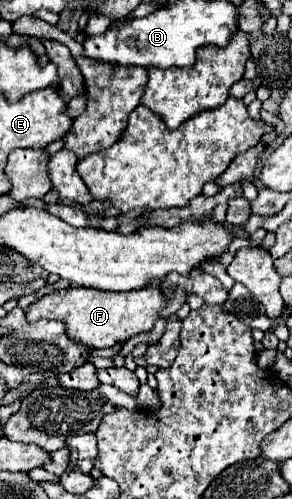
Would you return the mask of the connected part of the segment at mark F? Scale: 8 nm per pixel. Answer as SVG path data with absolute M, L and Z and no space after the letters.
M156 283L146 289L124 291L124 293L110 293L110 291L98 291L98 289L86 289L86 287L68 287L36 299L26 309L26 319L28 321L58 319L66 325L66 335L74 343L102 349L102 347L112 347L118 341L126 341L138 333L152 331L154 323L160 317L174 315L184 303L186 303L186 297L176 297L168 307L166 301L162 301L162 293L158 293Z

